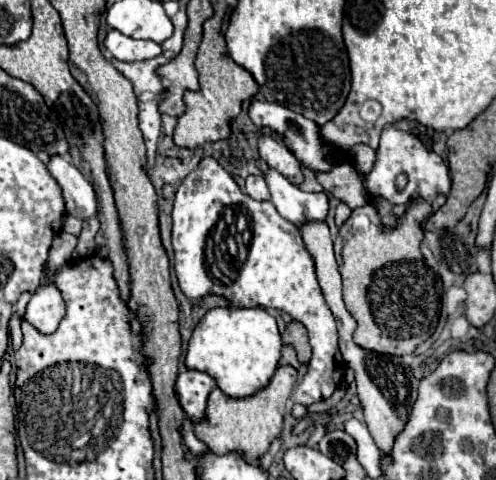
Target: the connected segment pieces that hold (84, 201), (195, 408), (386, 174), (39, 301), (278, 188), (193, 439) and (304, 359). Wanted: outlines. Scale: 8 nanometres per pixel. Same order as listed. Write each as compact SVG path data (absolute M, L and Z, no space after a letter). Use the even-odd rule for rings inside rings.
M52 155L46 163L48 173L58 181L66 201L66 213L90 217L96 213L96 193L84 175L62 155Z
M188 369L178 375L176 393L188 419L192 421L202 419L206 411L206 399L214 387L216 387L216 381L208 373Z
M386 127L382 131L380 145L376 149L376 163L374 163L370 173L360 173L360 177L362 177L366 197L372 205L376 205L376 201L372 199L374 195L382 197L382 199L386 199L394 205L400 205L400 203L414 201L418 197L432 197L436 193L448 195L450 185L452 185L450 169L442 161L442 157L438 153L434 153L432 149L428 149L416 135L412 135L408 131L402 131L402 129L396 129L396 127ZM398 175L408 177L408 183L402 191L396 189L396 177Z
M46 285L32 295L24 319L30 325L34 325L40 333L48 335L58 329L64 313L66 313L66 305L60 291L54 285Z
M274 169L266 173L266 183L270 189L270 201L274 203L278 213L284 219L292 221L296 227L324 221L328 217L330 201L326 191L304 193Z
M186 421L186 423L184 423L182 435L184 435L184 441L186 441L188 449L190 449L194 455L204 457L204 455L208 455L208 453L210 453L208 445L204 445L204 443L202 443L202 441L200 441L200 439L194 435L194 431L192 431L192 423L190 423L190 421Z
M298 321L290 323L288 329L286 329L286 333L282 335L282 341L284 341L286 345L292 345L292 347L296 349L296 353L298 353L298 361L300 361L302 365L306 365L306 363L310 361L312 351L310 351L310 343L308 343L306 327L304 327L302 323L298 323Z

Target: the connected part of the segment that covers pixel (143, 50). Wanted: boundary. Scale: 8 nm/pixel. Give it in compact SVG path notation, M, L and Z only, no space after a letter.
M108 25L109 31L104 41L105 49L120 61L142 61L142 59L152 59L162 53L160 45L154 41L136 41L132 37L124 37L120 31L112 29Z

